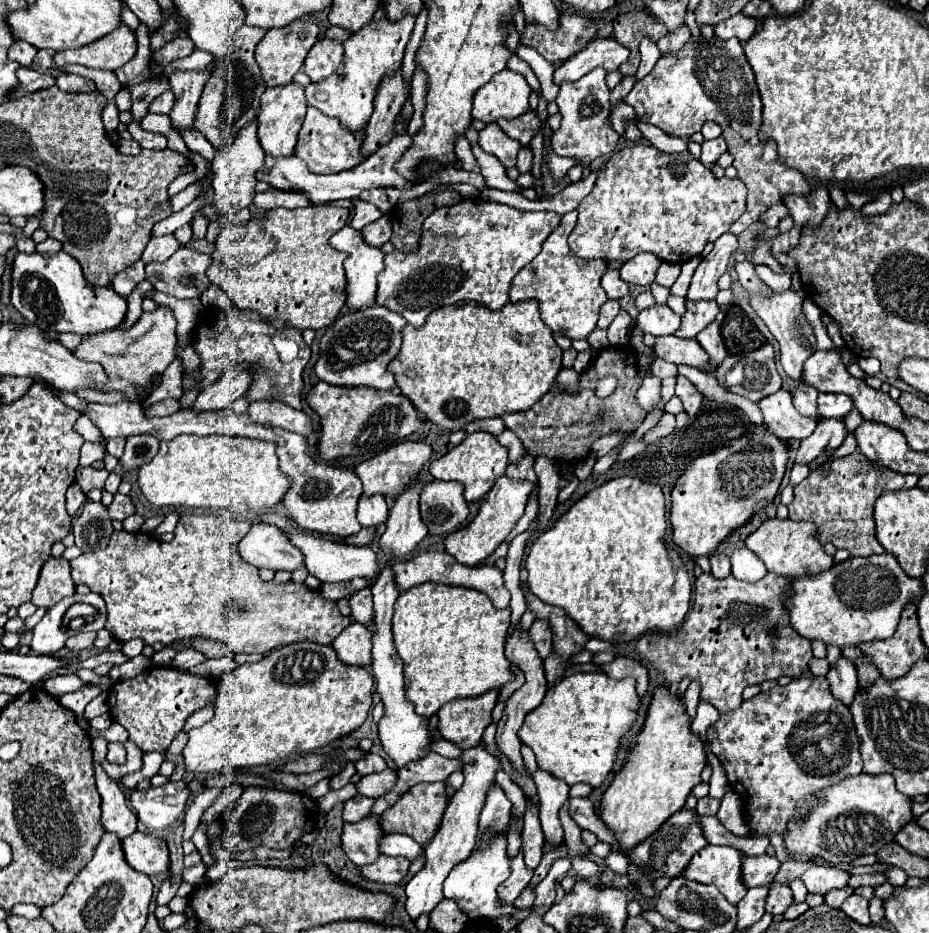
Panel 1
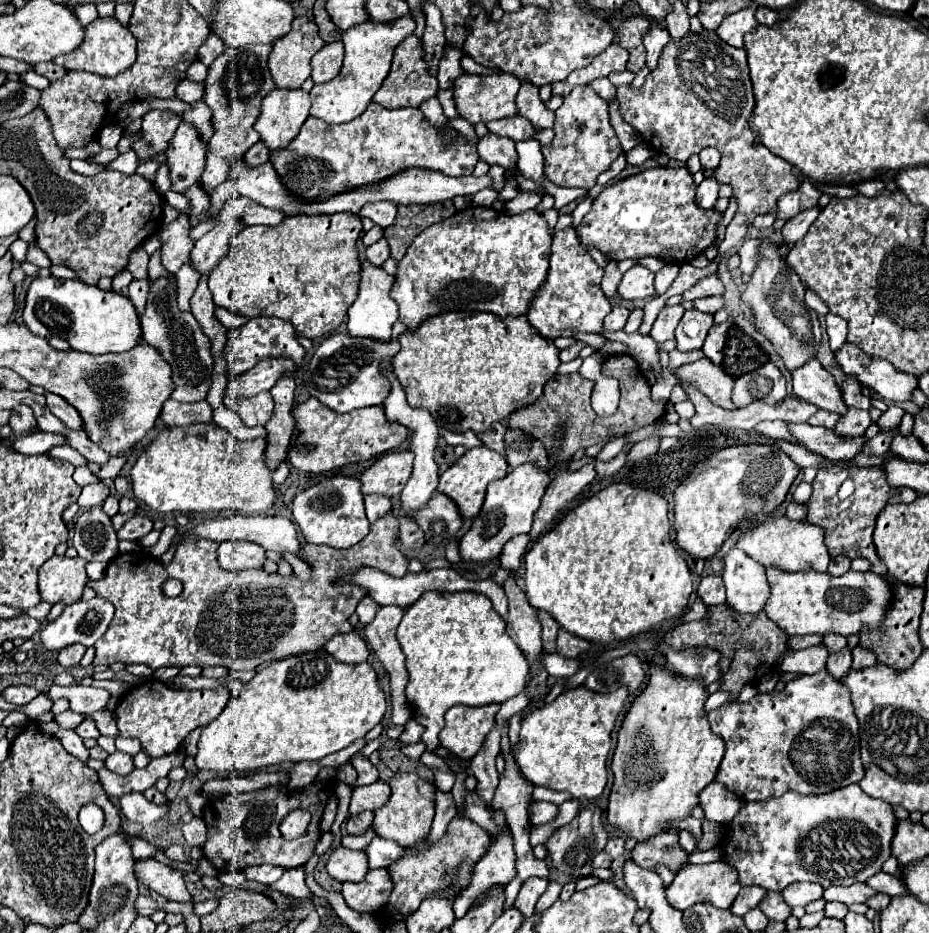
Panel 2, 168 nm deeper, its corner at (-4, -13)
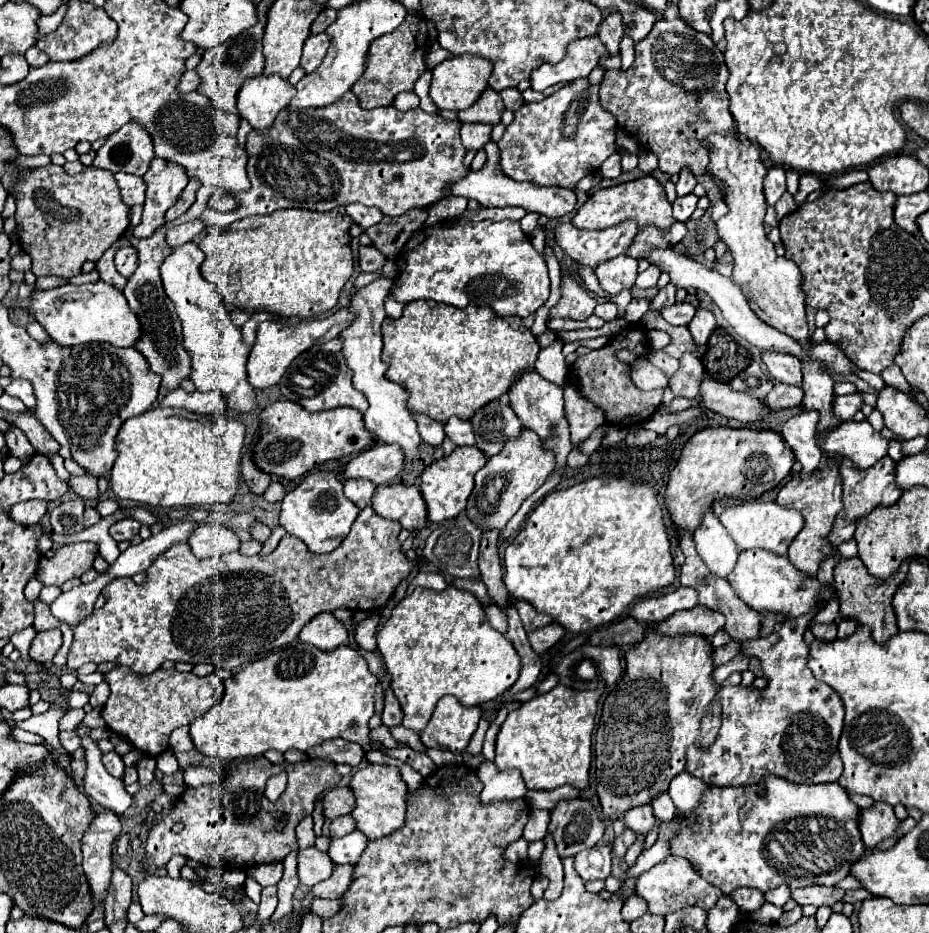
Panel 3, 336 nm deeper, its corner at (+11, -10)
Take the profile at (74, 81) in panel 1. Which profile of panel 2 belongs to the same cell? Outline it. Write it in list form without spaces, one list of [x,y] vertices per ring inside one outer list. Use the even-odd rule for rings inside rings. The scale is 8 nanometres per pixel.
[[[35,70],[21,74],[21,81],[30,87],[39,89],[40,91],[47,88],[50,84],[47,78],[37,74]]]

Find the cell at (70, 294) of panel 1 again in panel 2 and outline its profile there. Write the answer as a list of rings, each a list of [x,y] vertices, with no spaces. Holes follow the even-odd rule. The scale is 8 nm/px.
[[[53,275],[35,277],[31,281],[23,321],[37,337],[61,337],[71,345],[71,349],[93,355],[127,351],[135,347],[141,337],[139,317],[127,295],[101,291],[99,287],[87,285],[79,279],[57,279]]]

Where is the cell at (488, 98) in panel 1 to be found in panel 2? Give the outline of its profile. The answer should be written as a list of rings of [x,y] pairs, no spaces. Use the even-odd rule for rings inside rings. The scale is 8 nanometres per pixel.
[[[503,73],[503,75],[461,75],[455,85],[453,85],[453,91],[455,91],[455,105],[457,105],[457,111],[463,119],[467,119],[471,125],[477,125],[477,123],[489,123],[489,121],[495,121],[495,119],[509,119],[509,117],[517,117],[519,111],[517,111],[517,93],[519,93],[519,79],[511,73]]]

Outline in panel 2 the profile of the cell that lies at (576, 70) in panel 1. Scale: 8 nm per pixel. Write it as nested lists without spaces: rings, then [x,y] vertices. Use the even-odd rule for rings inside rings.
[[[609,45],[603,53],[599,53],[591,65],[587,65],[585,69],[577,69],[573,71],[565,81],[559,81],[553,85],[553,95],[567,95],[575,85],[587,85],[595,79],[601,77],[609,77],[611,73],[621,73],[627,67],[627,59],[629,53],[619,47],[619,45]]]

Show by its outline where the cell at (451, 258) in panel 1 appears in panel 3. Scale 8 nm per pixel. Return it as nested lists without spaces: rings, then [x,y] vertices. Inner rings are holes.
[[[482,220],[482,222],[456,224],[456,226],[452,226],[450,222],[440,222],[436,226],[428,226],[408,240],[396,264],[398,264],[396,280],[400,284],[394,288],[394,296],[404,304],[418,298],[444,302],[456,308],[476,304],[476,306],[490,306],[500,316],[526,318],[534,314],[550,296],[546,260],[534,250],[530,238],[520,230],[520,224],[512,220],[502,220],[502,222]]]

